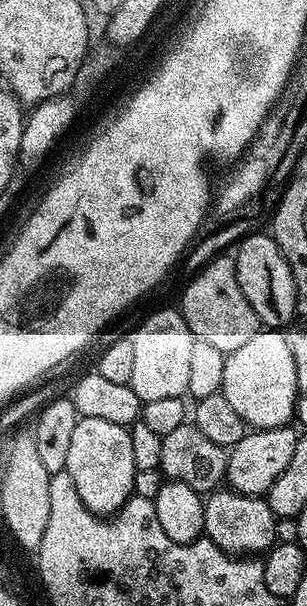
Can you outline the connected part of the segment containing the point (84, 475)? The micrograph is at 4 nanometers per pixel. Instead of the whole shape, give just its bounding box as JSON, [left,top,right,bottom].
[66,417,137,516]

